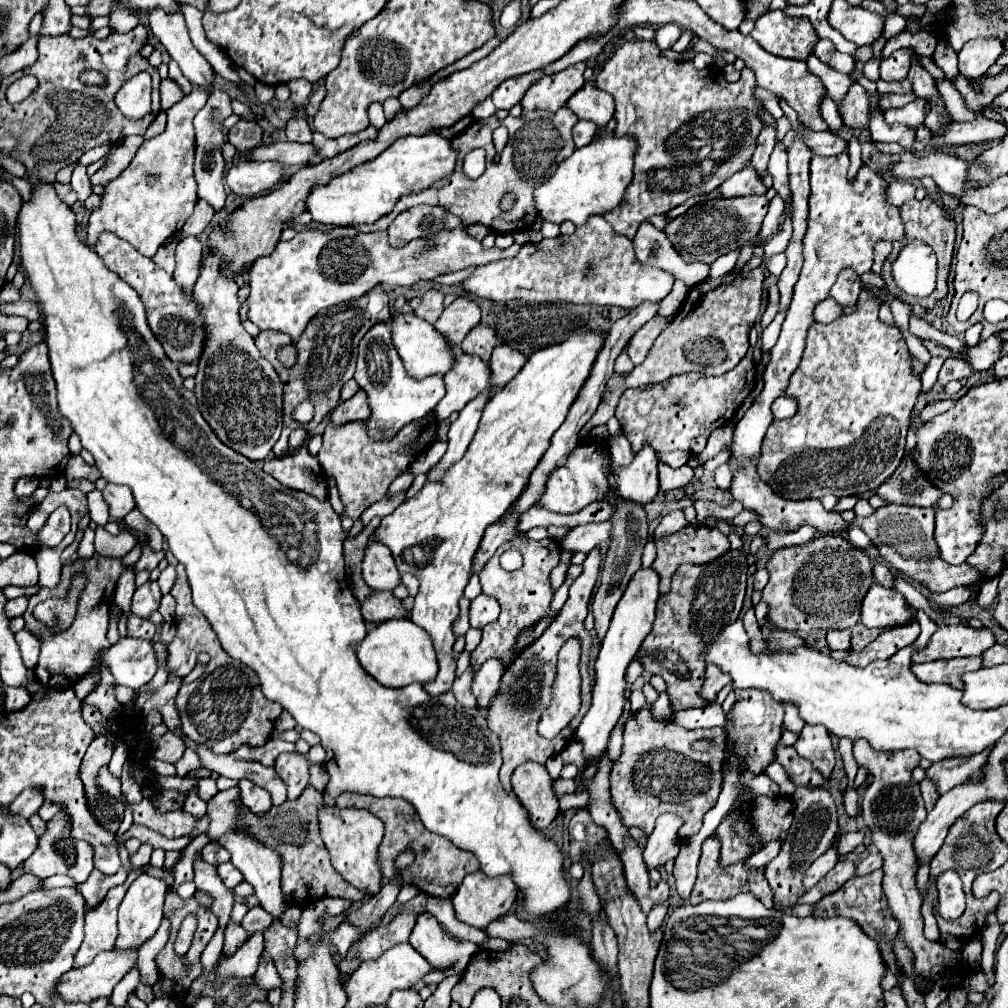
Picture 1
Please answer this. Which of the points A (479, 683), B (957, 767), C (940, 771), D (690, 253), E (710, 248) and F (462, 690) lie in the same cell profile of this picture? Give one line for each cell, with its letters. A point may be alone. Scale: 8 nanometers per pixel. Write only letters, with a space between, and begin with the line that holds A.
A
B C
D E
F

